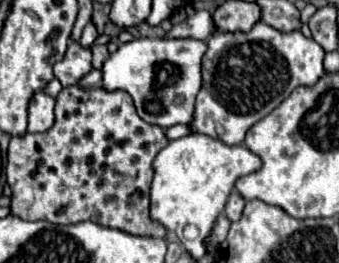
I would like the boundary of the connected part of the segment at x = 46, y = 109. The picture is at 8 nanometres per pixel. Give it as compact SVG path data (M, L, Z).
M44 91L34 93L28 105L28 133L42 133L54 125L54 103Z

